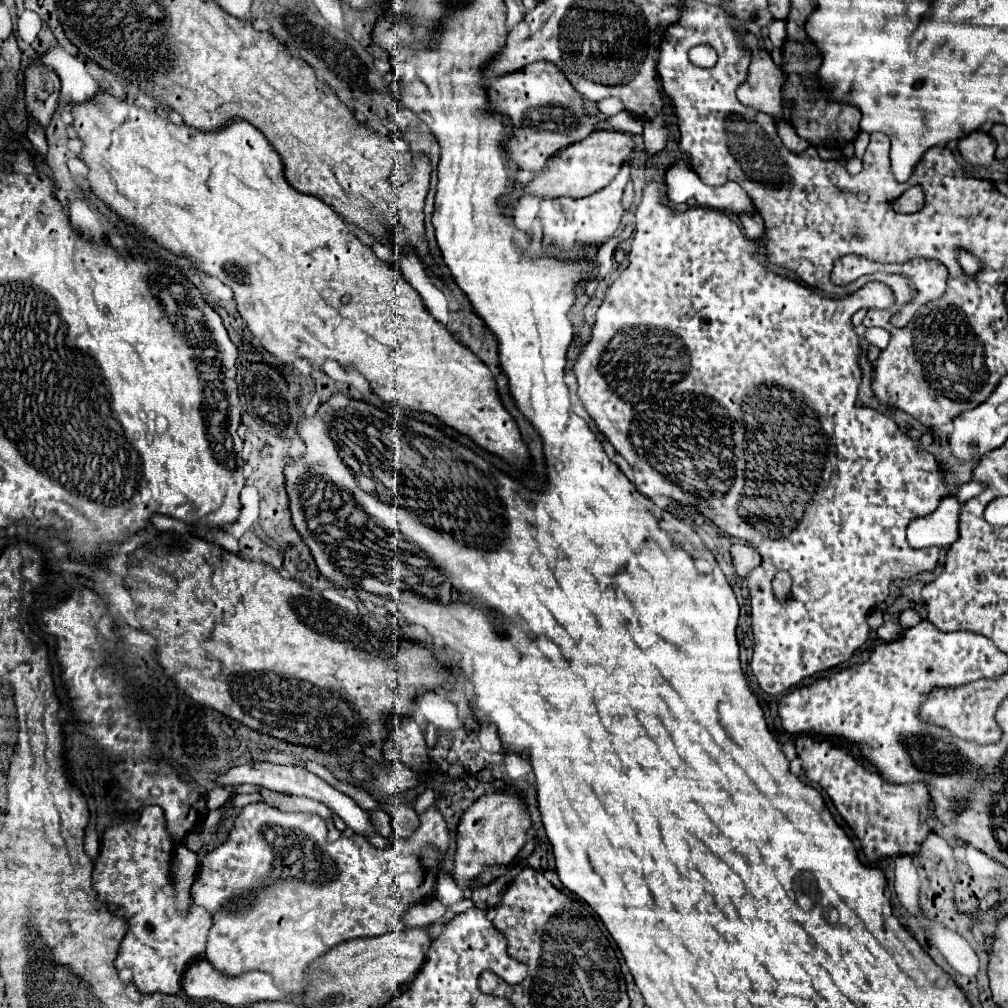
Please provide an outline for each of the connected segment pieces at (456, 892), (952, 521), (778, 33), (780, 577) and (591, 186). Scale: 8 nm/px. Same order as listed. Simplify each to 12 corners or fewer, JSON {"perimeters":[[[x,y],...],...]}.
{"perimeters":[[[445,872],[437,878],[435,898],[445,906],[463,900],[461,890]],[[955,496],[907,528],[911,548],[947,548],[957,540]],[[773,20],[767,28],[773,46],[785,42],[785,22]],[[777,572],[773,592],[777,600],[787,602],[791,576]],[[619,130],[557,152],[527,190],[543,200],[591,196],[631,158]]]}

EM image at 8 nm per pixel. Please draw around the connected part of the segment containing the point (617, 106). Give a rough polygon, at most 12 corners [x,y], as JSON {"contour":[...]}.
{"contour":[[617,98],[599,100],[597,108],[607,116],[623,110]]}

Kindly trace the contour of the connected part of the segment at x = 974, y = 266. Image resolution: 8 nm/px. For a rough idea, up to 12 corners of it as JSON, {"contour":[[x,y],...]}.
{"contour":[[957,250],[957,260],[967,276],[977,274],[983,264],[971,252]]}

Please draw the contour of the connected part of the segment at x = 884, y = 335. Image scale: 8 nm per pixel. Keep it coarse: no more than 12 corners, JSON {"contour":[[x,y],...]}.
{"contour":[[867,328],[865,338],[877,348],[887,348],[885,328]]}

